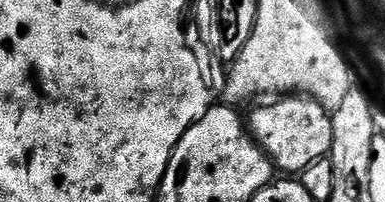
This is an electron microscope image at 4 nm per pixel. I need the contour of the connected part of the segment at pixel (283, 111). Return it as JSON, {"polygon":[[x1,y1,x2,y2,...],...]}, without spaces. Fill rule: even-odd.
{"polygon":[[285,95,273,99,270,105,261,105,250,117,247,117,247,128,254,141,265,150,269,160,285,175,300,175,304,169,311,167,315,159,323,159,333,152,333,119,330,110,325,109,313,97,304,95]]}

